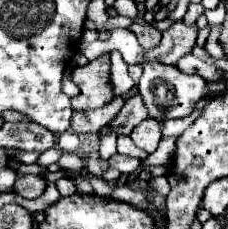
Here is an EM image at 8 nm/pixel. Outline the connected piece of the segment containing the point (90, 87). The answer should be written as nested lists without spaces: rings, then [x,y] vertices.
[[[109,54],[99,56],[97,60],[89,62],[87,66],[77,66],[73,70],[73,82],[79,86],[79,96],[71,100],[73,110],[89,110],[89,108],[101,108],[109,104],[113,94],[111,84],[111,60]]]

